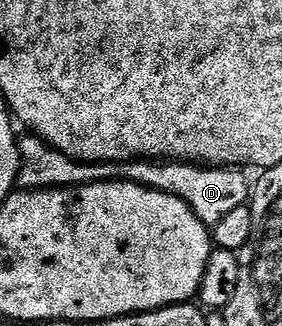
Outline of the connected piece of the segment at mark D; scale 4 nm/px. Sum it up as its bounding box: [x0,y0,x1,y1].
[17,135,251,226]

